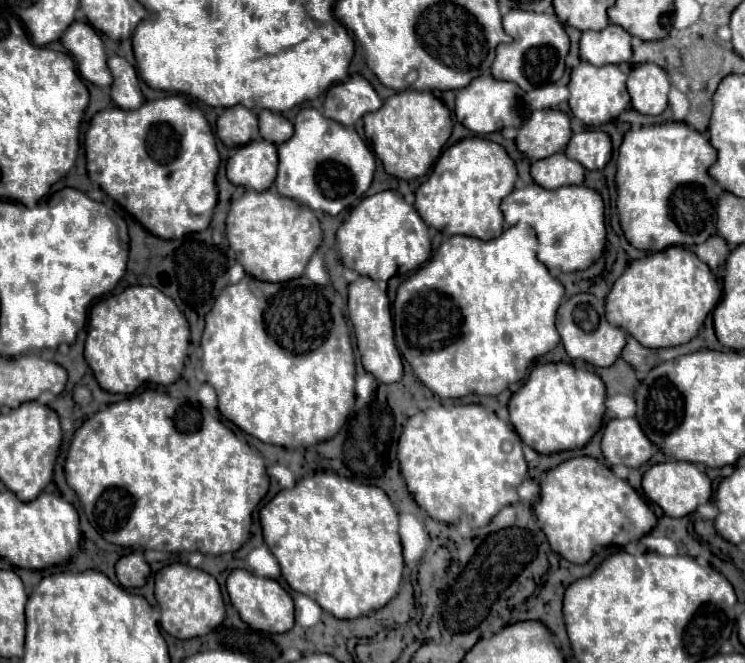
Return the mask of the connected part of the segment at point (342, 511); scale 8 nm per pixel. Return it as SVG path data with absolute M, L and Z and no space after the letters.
M316 473L312 477L300 479L294 489L284 489L270 503L266 503L262 507L262 511L260 511L260 523L262 523L262 531L264 531L264 541L266 541L268 549L272 551L272 555L276 557L276 561L280 563L282 575L284 575L286 583L294 591L312 597L324 611L332 613L338 619L356 619L356 617L368 615L370 611L382 609L398 593L398 589L400 589L404 561L402 561L402 543L400 543L400 535L398 535L398 513L396 513L392 501L388 499L388 495L382 489L378 489L378 487L362 485L362 483L356 483L352 479L338 477L338 475L330 475L330 473Z

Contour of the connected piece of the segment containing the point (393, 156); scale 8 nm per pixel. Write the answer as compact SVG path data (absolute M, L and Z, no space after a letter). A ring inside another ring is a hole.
M406 89L388 97L378 111L364 115L364 131L386 173L410 181L432 169L452 133L452 119L448 107L434 93Z

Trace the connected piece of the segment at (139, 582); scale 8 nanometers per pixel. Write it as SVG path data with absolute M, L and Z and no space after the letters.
M134 551L130 555L124 555L116 563L118 583L122 587L126 587L126 589L142 587L146 583L148 575L150 575L150 565L144 561L144 553L142 551Z

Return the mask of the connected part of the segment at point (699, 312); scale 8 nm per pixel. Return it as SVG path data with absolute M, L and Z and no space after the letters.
M668 247L628 265L606 297L606 319L628 331L644 347L674 347L698 335L706 315L721 297L722 289L704 261L684 247Z

